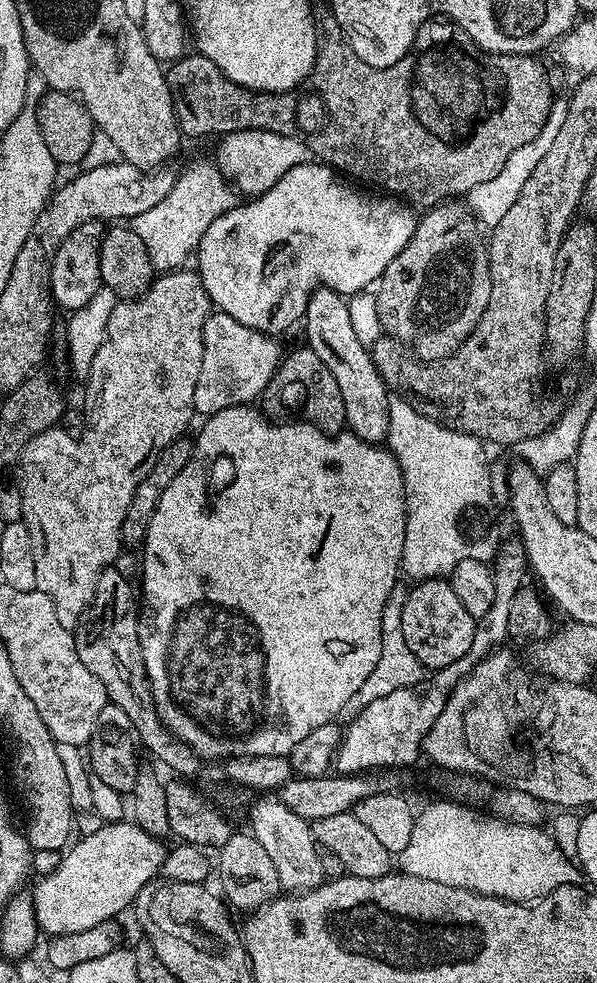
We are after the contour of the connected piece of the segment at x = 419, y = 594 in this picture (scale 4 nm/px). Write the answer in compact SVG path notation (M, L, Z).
M447 579L421 580L411 586L413 588L407 589L404 598L400 627L408 651L415 656L417 664L428 670L445 668L458 662L458 658L470 650L470 642L474 642L477 617L469 614L466 606L462 606Z

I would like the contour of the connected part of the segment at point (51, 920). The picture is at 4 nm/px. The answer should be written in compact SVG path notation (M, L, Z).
M123 818L116 823L103 823L89 836L80 836L77 844L73 843L67 849L69 852L61 855L57 869L36 880L36 889L31 889L30 895L41 933L48 932L53 937L63 932L90 930L98 922L119 917L119 912L153 883L152 875L164 867L165 841L151 836L137 823L127 822Z

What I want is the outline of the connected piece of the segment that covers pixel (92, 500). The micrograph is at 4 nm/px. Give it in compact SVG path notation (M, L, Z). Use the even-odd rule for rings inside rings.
M168 270L157 275L153 279L152 285L140 296L117 299L114 310L110 314L110 322L106 326L106 338L102 346L98 346L98 354L94 354L94 366L90 377L92 384L92 421L84 428L84 433L75 440L68 432L63 432L63 427L47 428L42 434L38 434L24 447L18 461L20 468L20 480L18 487L22 506L20 514L25 526L29 528L34 552L36 587L49 596L57 610L58 619L62 626L68 629L75 629L76 623L84 615L88 605L94 598L94 586L98 586L98 574L106 567L115 565L116 555L122 549L122 522L126 518L126 506L130 506L130 498L134 498L134 490L142 478L154 466L158 454L167 444L174 440L181 439L185 435L184 427L191 422L194 417L194 386L198 386L198 370L202 370L202 330L206 326L206 318L212 315L214 305L208 296L208 291L202 286L202 278L195 270Z

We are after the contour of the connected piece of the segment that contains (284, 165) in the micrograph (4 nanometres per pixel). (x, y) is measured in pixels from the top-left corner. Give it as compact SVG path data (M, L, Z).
M251 128L241 132L229 132L219 141L214 155L214 163L220 167L220 173L228 179L229 184L237 193L245 197L255 198L261 196L286 170L305 163L309 159L308 147L304 145L299 135L279 136L268 132L264 128Z

